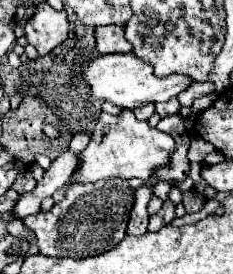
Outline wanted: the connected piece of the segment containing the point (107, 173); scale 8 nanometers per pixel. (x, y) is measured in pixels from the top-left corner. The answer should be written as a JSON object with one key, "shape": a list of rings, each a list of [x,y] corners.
{"shape":[[[122,109],[120,117],[98,119],[94,127],[94,139],[90,139],[88,147],[78,155],[78,167],[72,175],[72,183],[96,183],[100,179],[132,179],[132,177],[146,181],[152,175],[154,167],[168,163],[172,149],[174,149],[174,139],[168,133],[160,133],[158,129],[152,129],[146,121],[138,121],[132,109]]]}

